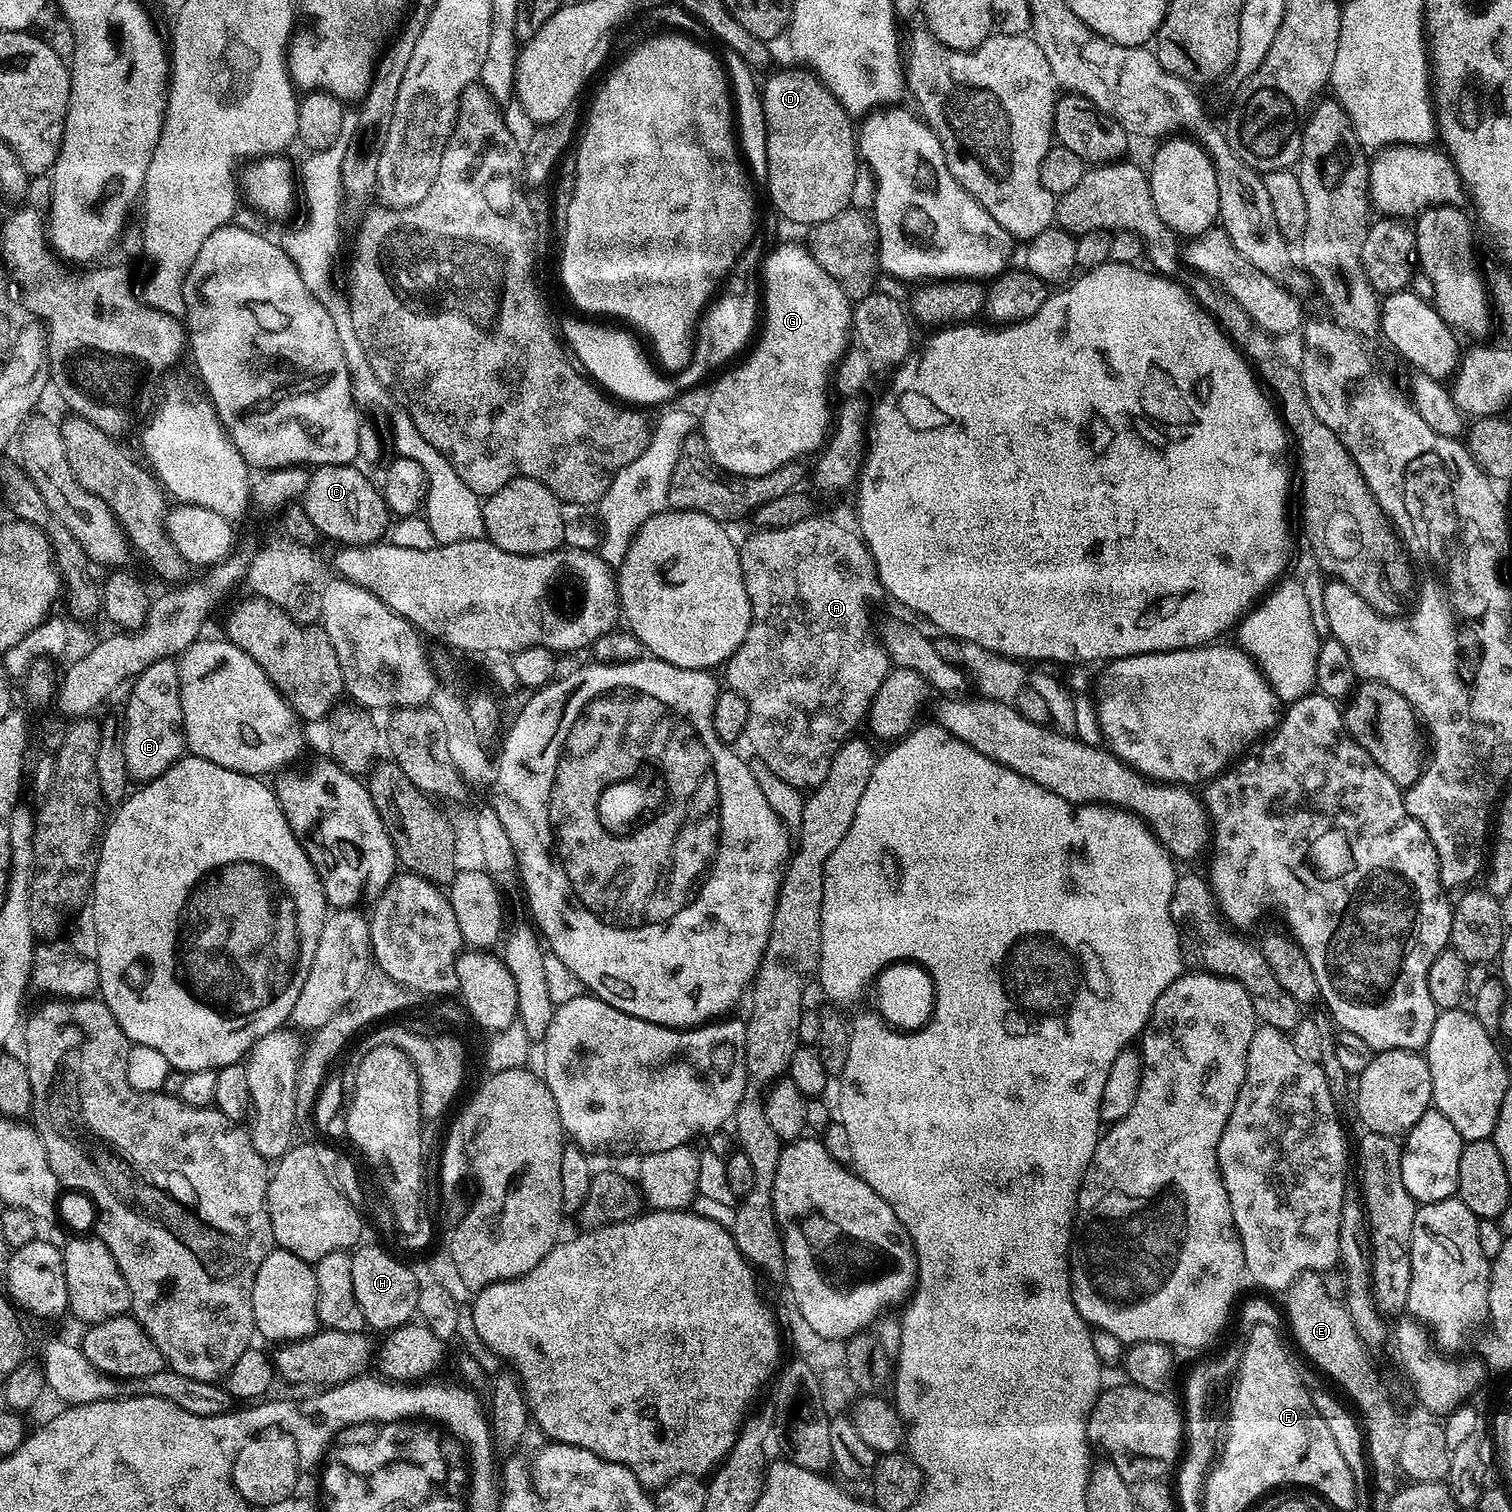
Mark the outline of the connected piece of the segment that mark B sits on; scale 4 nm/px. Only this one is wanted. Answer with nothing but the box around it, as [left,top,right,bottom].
[122,658,186,782]

